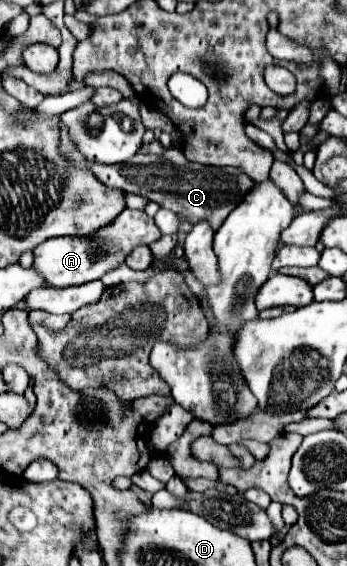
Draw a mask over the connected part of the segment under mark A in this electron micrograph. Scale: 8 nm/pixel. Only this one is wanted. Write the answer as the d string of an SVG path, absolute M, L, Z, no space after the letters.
M124 208L122 214L106 228L96 232L92 238L54 238L42 242L38 248L34 248L34 264L32 268L46 280L46 286L52 288L70 288L84 282L92 282L102 278L108 270L116 268L128 252L144 242L152 244L162 236L158 226L154 224L154 218L150 218L144 210L132 210Z

